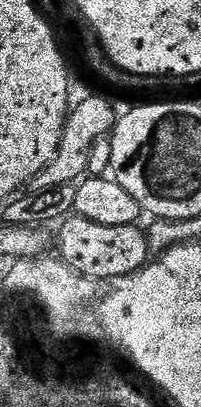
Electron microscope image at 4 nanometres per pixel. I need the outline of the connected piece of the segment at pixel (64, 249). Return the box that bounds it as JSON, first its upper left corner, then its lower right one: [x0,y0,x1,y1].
[57,214,152,282]

